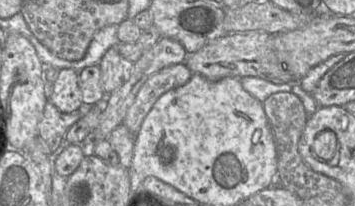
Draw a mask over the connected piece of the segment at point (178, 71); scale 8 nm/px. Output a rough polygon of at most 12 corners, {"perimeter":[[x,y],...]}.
{"perimeter":[[185,63],[150,76],[122,124],[136,135],[159,97],[183,86],[192,72]]}

